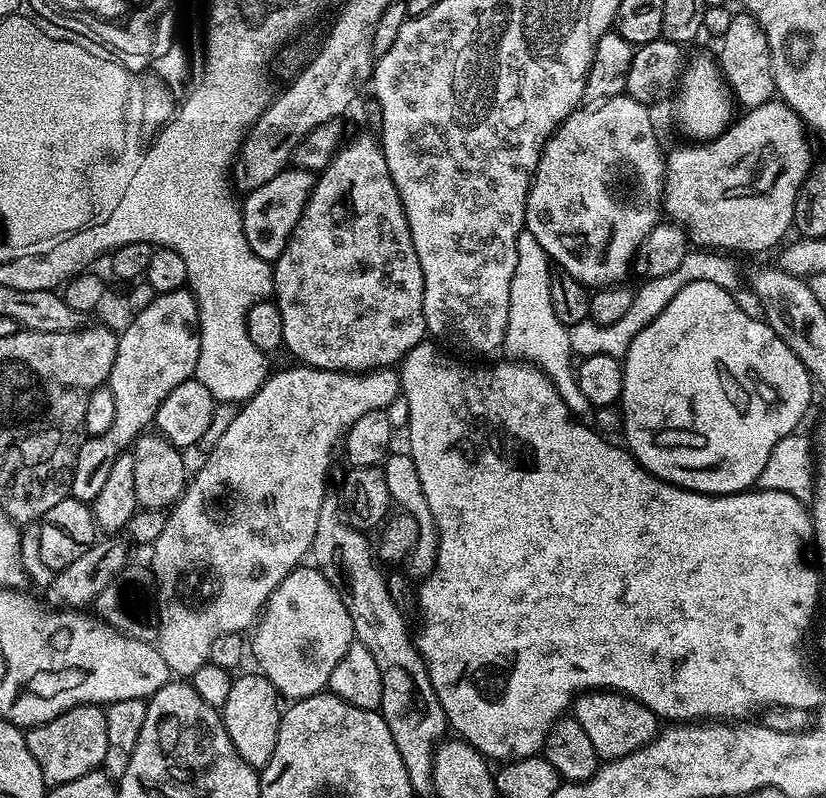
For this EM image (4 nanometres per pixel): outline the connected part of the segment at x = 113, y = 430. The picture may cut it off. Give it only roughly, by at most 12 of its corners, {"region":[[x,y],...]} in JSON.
{"region":[[191,291],[158,294],[119,333],[106,387],[114,422],[88,436],[75,500],[98,498],[114,462],[193,379]]}

